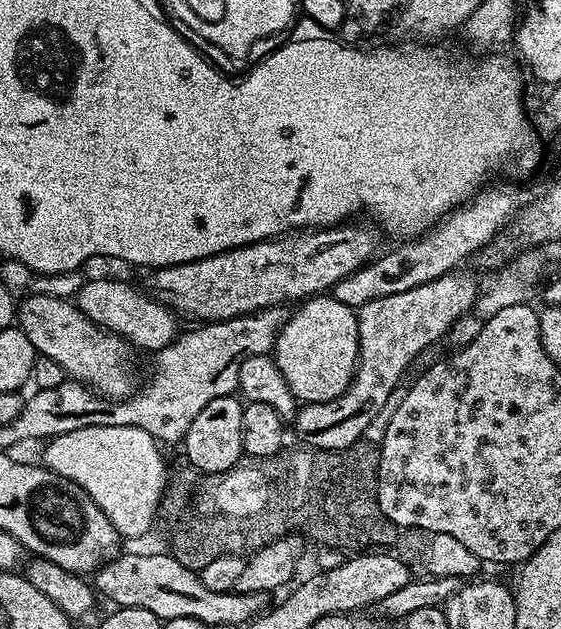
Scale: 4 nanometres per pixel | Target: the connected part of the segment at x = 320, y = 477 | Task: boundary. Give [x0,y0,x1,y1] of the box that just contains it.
[158,443,401,570]

